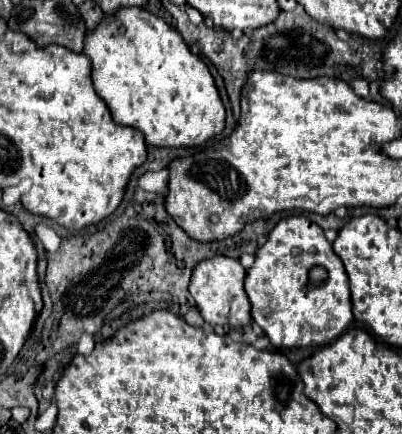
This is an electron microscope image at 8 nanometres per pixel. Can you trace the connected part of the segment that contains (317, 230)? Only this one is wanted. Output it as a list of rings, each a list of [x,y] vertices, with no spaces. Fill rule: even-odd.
[[[303,215],[285,217],[269,231],[267,241],[255,253],[255,263],[247,269],[245,291],[251,301],[253,321],[265,331],[275,347],[323,347],[335,341],[353,323],[345,267],[337,259],[331,243],[325,239],[323,229]],[[313,267],[323,267],[327,271],[327,279],[319,285],[311,283],[309,279],[309,271]]]

